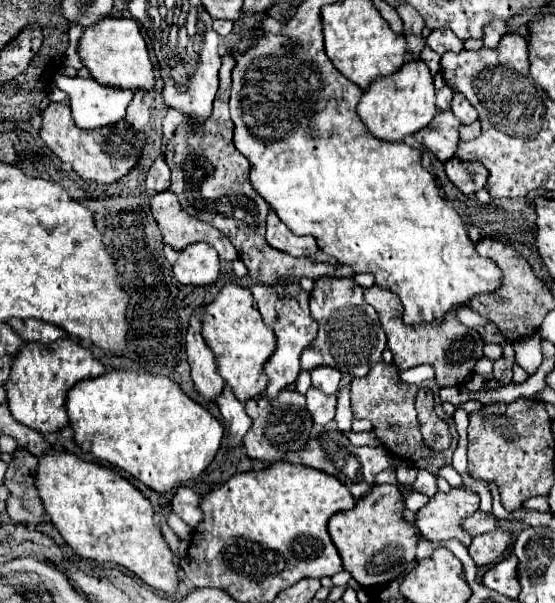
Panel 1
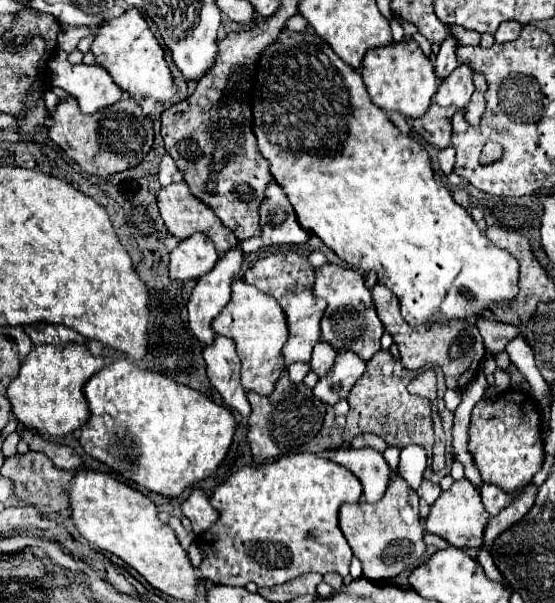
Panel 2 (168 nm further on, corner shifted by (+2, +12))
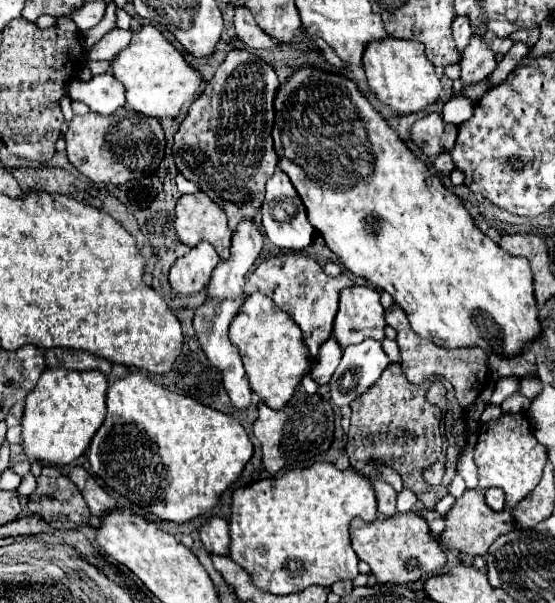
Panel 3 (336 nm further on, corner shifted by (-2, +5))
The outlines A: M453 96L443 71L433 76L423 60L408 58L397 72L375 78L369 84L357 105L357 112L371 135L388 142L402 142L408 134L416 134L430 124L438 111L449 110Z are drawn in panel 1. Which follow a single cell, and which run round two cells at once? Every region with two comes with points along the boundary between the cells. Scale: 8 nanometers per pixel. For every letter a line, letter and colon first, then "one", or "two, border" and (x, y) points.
A: two, border (434, 76), (433, 88), (438, 110)

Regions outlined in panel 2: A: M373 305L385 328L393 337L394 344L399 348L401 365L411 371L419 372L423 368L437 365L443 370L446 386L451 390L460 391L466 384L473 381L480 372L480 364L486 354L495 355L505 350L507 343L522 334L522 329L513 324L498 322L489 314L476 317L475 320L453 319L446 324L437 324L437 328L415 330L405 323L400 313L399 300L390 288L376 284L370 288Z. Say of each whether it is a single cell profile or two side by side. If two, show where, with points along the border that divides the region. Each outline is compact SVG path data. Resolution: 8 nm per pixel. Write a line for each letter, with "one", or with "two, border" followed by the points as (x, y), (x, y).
A: two, border (474, 320), (473, 323), (480, 334), (487, 353)

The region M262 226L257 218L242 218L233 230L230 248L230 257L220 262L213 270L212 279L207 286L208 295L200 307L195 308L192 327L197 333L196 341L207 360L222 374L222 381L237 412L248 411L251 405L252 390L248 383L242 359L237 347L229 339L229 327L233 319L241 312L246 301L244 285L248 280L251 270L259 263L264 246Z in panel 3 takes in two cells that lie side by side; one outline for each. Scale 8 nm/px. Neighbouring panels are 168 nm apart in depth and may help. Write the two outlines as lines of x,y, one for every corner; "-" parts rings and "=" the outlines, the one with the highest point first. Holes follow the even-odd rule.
242,218
233,230
230,257
220,262
213,270
212,279
207,286
207,297
213,300
234,299
244,295
244,285
251,270
259,263
264,246
262,226
257,218
=
245,294
234,299
222,299
222,301
207,297
200,307
195,308
192,321
194,333
197,333
196,341
199,341
207,360
221,372
223,385
229,395
231,404
236,407
237,412
241,412
241,409
247,412
252,401
252,390
248,383
242,359
237,347
231,343
228,334
230,323
241,312
244,301
246,301

